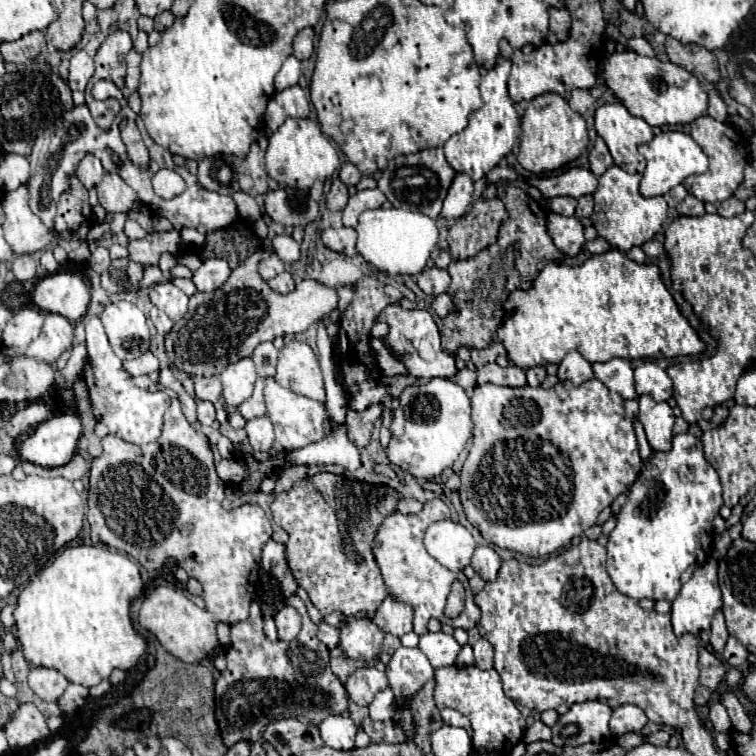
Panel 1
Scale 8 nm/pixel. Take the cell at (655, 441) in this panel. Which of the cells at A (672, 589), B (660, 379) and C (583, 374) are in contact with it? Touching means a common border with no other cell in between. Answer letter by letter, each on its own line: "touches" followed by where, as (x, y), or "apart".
A: touches (666, 450)
B: touches (653, 398)
C: apart

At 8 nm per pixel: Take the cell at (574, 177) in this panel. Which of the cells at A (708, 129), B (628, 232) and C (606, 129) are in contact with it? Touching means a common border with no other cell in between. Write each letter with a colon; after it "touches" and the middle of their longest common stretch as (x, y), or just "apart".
A: apart
B: touches (596, 186)
C: apart

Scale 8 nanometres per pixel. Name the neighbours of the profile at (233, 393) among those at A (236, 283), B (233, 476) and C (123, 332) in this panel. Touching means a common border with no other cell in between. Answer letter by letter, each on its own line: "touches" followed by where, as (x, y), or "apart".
A: touches (233, 362)
B: apart
C: apart

